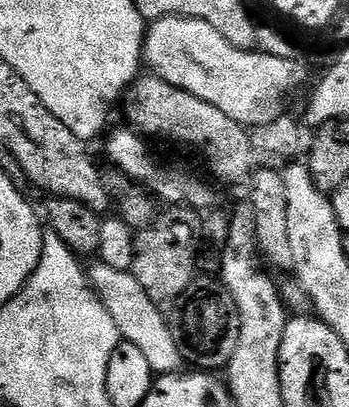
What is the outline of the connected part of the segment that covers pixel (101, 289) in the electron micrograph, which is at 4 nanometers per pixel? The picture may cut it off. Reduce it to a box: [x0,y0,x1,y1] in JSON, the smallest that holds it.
[88,260,183,375]

